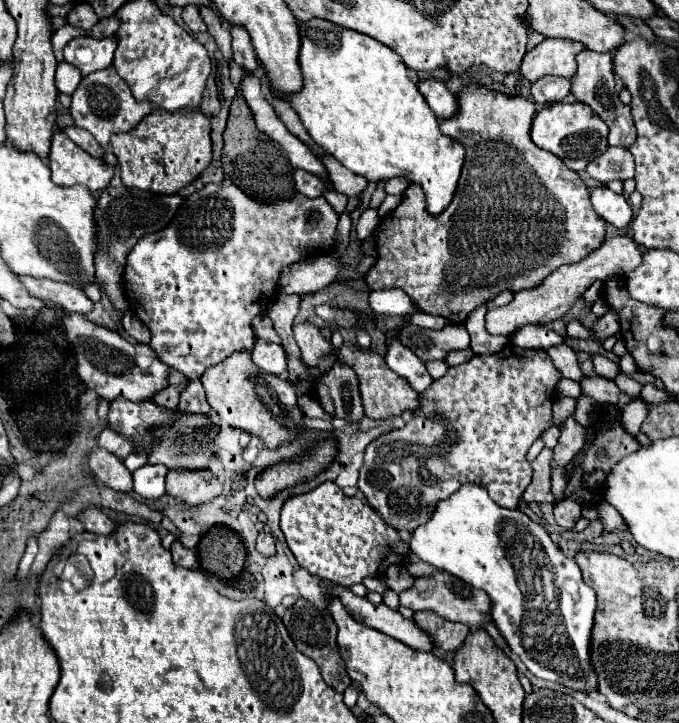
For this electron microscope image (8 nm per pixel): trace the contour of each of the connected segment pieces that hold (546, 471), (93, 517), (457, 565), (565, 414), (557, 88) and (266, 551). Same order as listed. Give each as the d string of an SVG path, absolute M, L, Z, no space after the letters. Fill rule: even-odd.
M544 448L538 458L532 462L534 476L532 484L526 488L522 500L524 502L554 502L554 496L550 492L550 458L554 456L552 450Z
M88 506L84 508L80 514L78 514L78 520L80 524L88 530L88 532L94 532L94 534L102 534L102 536L108 536L114 532L114 522L96 506Z
M470 482L464 484L450 498L438 502L432 518L412 532L410 548L420 560L464 580L474 588L482 588L490 596L492 618L498 630L508 640L512 652L520 656L520 660L534 676L562 684L574 692L598 692L598 672L590 658L594 614L598 604L596 592L584 582L578 564L566 558L550 540L550 534L542 526L534 524L524 512L500 508L494 500L490 500L482 484ZM518 566L524 568L522 574L518 572ZM542 576L556 576L556 602L546 602L542 590L544 584L540 580Z
M562 397L554 400L552 411L556 425L561 425L567 418L574 414L576 403L577 400L571 397Z
M544 76L532 84L532 96L538 104L548 106L560 102L570 94L570 80L560 76Z
M260 532L258 540L256 540L256 550L264 556L264 558L272 558L276 556L276 548L274 548L274 538L270 532Z

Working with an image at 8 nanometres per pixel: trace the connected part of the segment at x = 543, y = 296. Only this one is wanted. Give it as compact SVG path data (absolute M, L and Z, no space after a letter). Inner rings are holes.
M628 234L612 236L598 250L588 254L584 260L580 260L576 264L568 264L564 268L558 268L556 272L546 276L540 286L520 290L520 292L514 294L514 300L510 304L506 304L502 308L488 310L488 314L486 314L486 330L490 334L494 334L494 336L512 336L522 326L554 322L556 318L562 318L584 296L584 292L596 280L606 282L610 276L618 276L618 274L626 276L636 266L640 266L642 258L644 258L644 250L642 250L640 244L636 244L636 240L632 240L632 236L628 236Z

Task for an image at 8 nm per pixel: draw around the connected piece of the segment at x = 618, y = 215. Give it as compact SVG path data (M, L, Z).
M608 186L594 188L590 194L590 202L594 206L594 212L618 230L626 228L632 220L632 210L626 198L622 194L614 194Z

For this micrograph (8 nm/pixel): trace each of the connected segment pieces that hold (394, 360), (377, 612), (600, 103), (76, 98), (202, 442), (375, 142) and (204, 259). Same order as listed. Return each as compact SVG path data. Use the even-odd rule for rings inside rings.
M398 334L392 336L390 342L386 342L386 364L400 376L404 376L408 380L408 384L412 384L412 388L416 392L424 392L430 388L430 384L434 382L434 378L428 374L428 370L424 368L424 364L412 354L412 350L408 350Z
M336 586L334 590L326 592L328 596L338 596L342 600L342 604L346 606L346 610L358 620L364 622L370 628L376 628L396 640L402 640L406 646L420 650L420 652L432 652L436 648L434 638L420 628L416 622L406 620L400 612L390 610L386 604L374 606L368 602L368 598L360 598L354 596L348 588L340 588Z
M584 50L584 52L580 52L580 56L576 56L576 62L578 62L578 72L572 80L572 94L576 96L578 102L588 104L606 122L606 126L610 128L608 144L620 146L620 148L630 148L632 144L636 144L638 136L636 136L630 106L622 104L618 98L618 92L616 92L612 54L598 54L592 50Z
M112 66L82 78L80 86L72 94L72 106L70 106L74 124L78 128L88 130L104 148L108 148L112 134L132 130L150 112L152 112L152 104L136 104L128 84L124 84L124 80L120 80L120 76L112 72Z
M116 398L110 404L110 428L124 436L134 450L146 452L148 464L164 464L170 470L206 470L208 464L218 456L216 450L216 436L220 432L220 426L216 424L202 424L202 414L180 414L174 420L174 410L168 410L164 406L158 406L154 402L148 402L148 406L128 402L124 398Z
M312 18L308 26L300 22L300 72L304 84L298 92L286 96L292 110L302 120L310 138L332 154L350 172L362 174L368 180L388 180L406 176L410 182L422 184L430 214L440 214L452 200L460 170L464 164L464 148L460 142L444 136L438 128L438 118L428 108L416 82L410 78L408 66L378 40L354 30L332 24L330 20Z
M220 182L220 184L206 184L202 190L196 190L194 194L190 196L184 196L184 202L182 206L178 208L176 216L172 218L172 222L160 230L158 234L144 234L136 248L130 252L128 256L128 264L126 264L126 270L124 270L124 286L126 286L126 296L128 296L128 304L130 304L130 312L134 316L140 318L140 322L144 322L148 326L148 330L152 332L152 340L150 340L150 346L152 350L158 354L158 358L168 364L170 368L174 370L180 370L186 374L188 380L198 380L206 368L212 368L216 364L220 364L224 358L228 358L230 354L238 352L238 350L250 350L252 344L256 342L256 336L254 336L254 330L252 330L252 318L262 314L266 310L266 306L270 304L270 300L276 296L276 290L278 290L278 278L282 274L282 270L290 264L296 264L308 256L314 254L314 248L320 250L320 252L330 252L338 240L338 214L334 212L334 208L328 204L328 200L324 196L320 198L306 198L302 194L296 194L294 198L288 198L288 200L258 200L258 198L252 198L248 196L246 192L242 192L236 184L232 182ZM310 214L318 214L318 220L312 224L308 220Z

